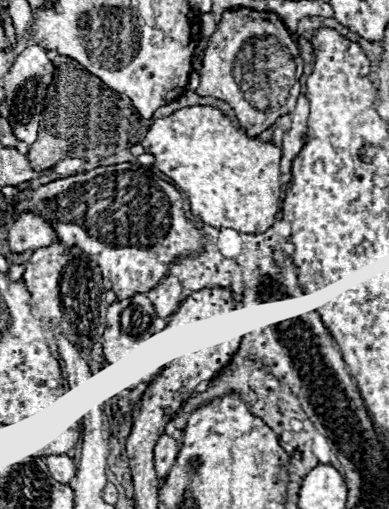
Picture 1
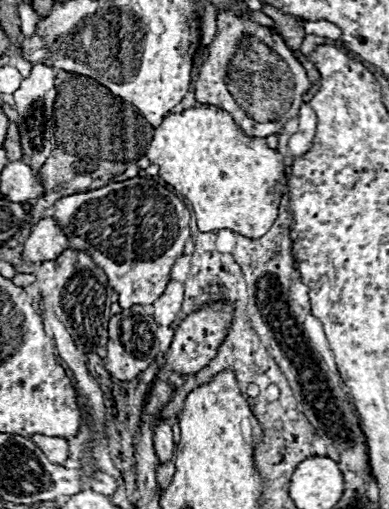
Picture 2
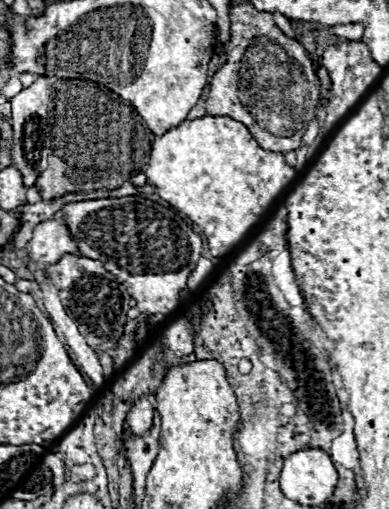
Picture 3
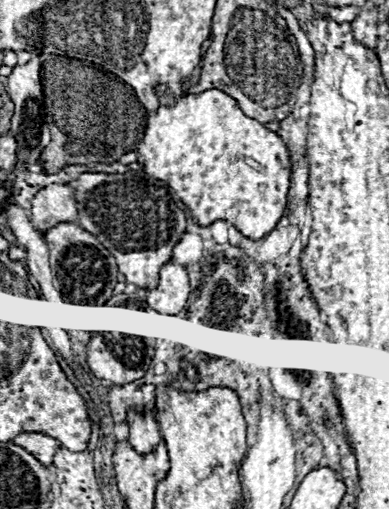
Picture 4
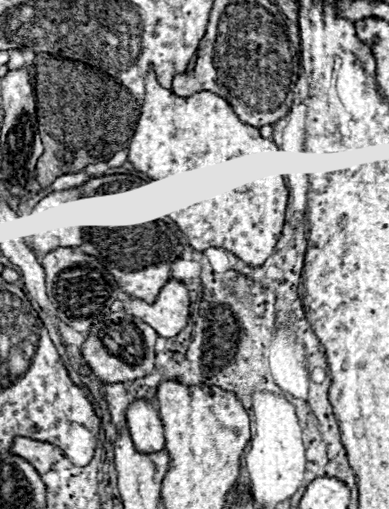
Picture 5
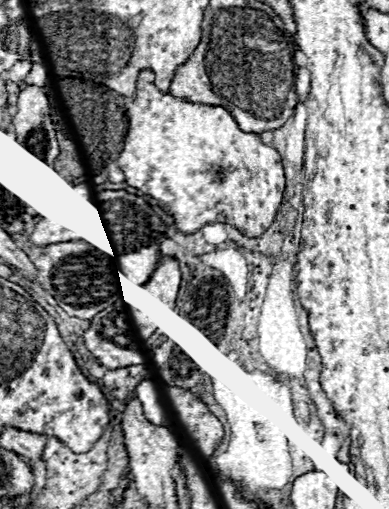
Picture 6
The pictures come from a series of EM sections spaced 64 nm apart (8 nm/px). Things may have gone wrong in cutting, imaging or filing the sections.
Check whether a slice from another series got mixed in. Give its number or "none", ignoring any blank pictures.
none

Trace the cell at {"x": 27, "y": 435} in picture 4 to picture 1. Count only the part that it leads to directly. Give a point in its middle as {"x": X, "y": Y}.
{"x": 62, "y": 468}

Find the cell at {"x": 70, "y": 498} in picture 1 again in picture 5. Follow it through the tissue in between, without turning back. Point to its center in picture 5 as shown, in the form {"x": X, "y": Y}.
{"x": 4, "y": 485}

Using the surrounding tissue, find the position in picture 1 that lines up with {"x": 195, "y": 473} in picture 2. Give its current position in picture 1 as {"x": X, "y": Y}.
{"x": 195, "y": 478}

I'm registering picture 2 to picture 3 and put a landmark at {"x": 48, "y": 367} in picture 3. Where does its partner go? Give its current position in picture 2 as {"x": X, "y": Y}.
{"x": 33, "y": 358}

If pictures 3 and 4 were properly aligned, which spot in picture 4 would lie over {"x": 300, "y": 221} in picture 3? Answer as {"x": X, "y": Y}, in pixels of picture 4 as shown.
{"x": 319, "y": 216}

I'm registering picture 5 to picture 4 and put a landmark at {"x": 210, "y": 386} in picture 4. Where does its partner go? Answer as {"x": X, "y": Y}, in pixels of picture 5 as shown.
{"x": 216, "y": 387}

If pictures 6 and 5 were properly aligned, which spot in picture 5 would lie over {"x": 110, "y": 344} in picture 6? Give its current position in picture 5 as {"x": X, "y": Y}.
{"x": 102, "y": 354}

